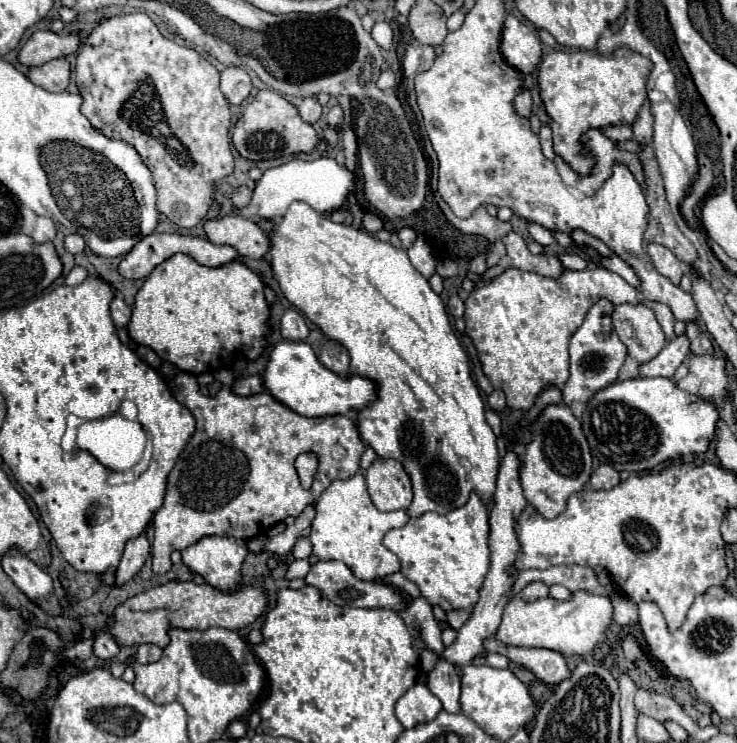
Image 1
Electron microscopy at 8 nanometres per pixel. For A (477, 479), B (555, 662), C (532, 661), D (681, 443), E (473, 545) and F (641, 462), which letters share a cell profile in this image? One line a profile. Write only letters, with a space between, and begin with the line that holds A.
A
B C
D F
E

